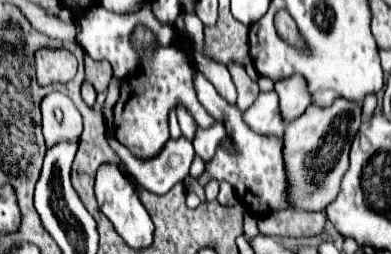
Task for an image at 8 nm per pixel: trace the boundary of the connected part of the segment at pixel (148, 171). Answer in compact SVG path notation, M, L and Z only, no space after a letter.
M107 135L107 139L109 139L109 145L113 147L113 151L121 157L127 173L129 173L137 183L141 183L147 191L157 193L157 195L165 195L175 184L183 182L189 175L190 166L193 157L195 157L192 142L187 141L185 137L179 137L177 141L173 141L173 139L167 141L165 149L163 149L157 157L153 157L153 159L143 159L143 161L137 159L135 155L131 155L131 151L129 151L125 145L121 145L113 135Z

